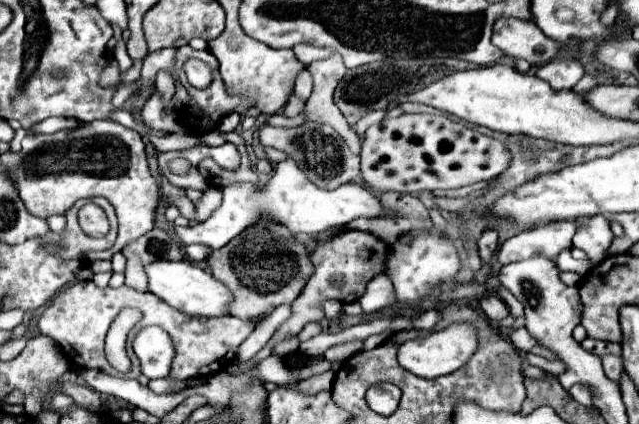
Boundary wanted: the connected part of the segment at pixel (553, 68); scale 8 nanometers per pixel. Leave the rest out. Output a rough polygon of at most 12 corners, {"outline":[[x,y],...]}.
{"outline":[[569,55],[537,67],[535,75],[553,89],[573,89],[583,67]]}

